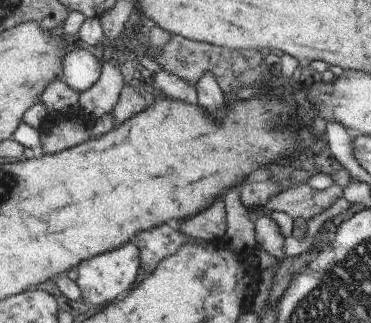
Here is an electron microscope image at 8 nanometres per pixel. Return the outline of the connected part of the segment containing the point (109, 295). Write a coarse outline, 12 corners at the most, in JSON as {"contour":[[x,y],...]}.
{"contour":[[133,241],[78,266],[83,302],[105,306],[137,282]]}

